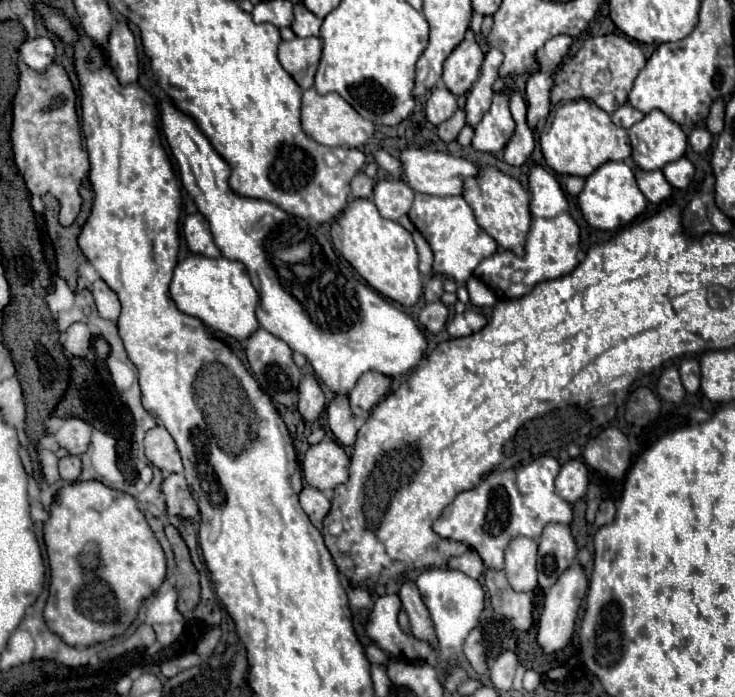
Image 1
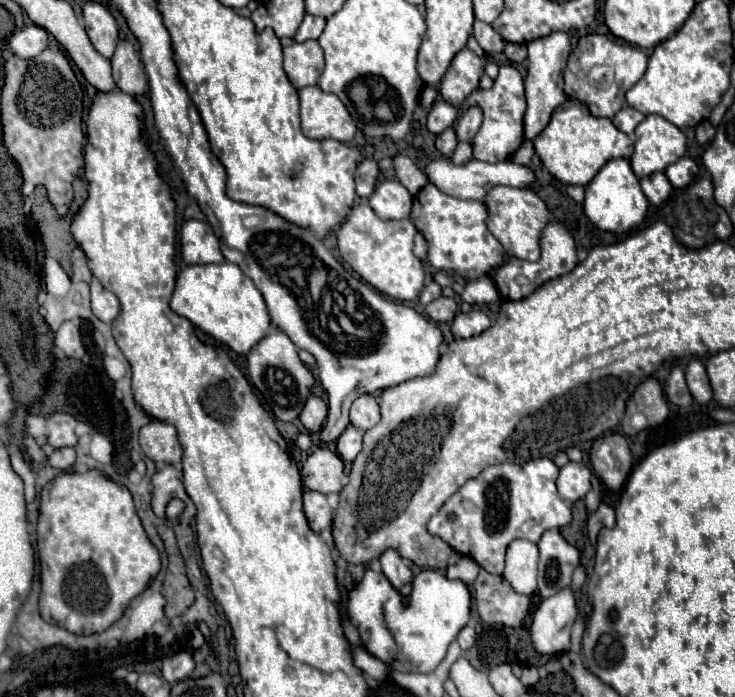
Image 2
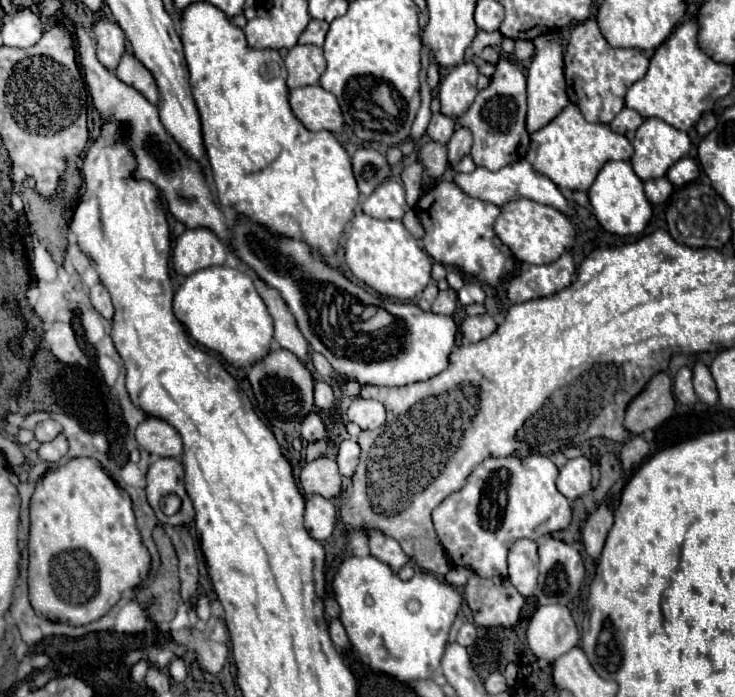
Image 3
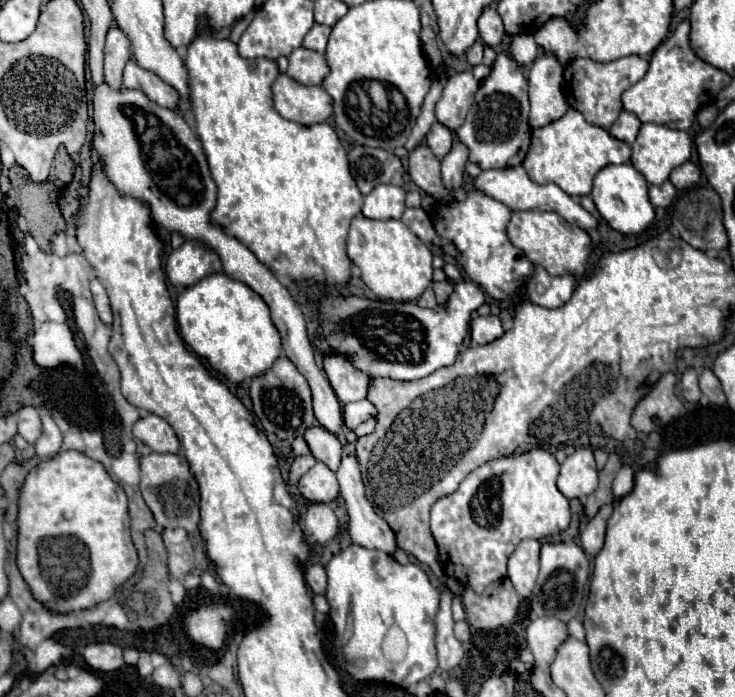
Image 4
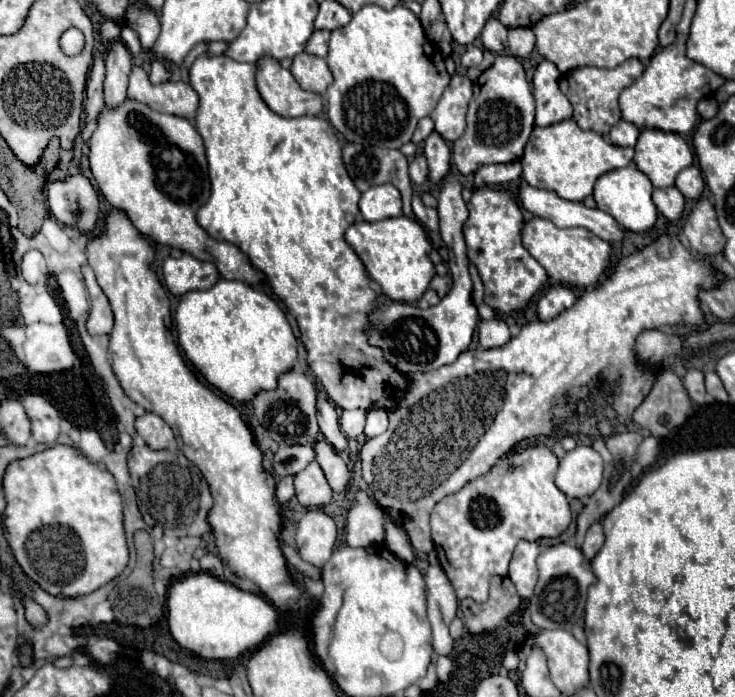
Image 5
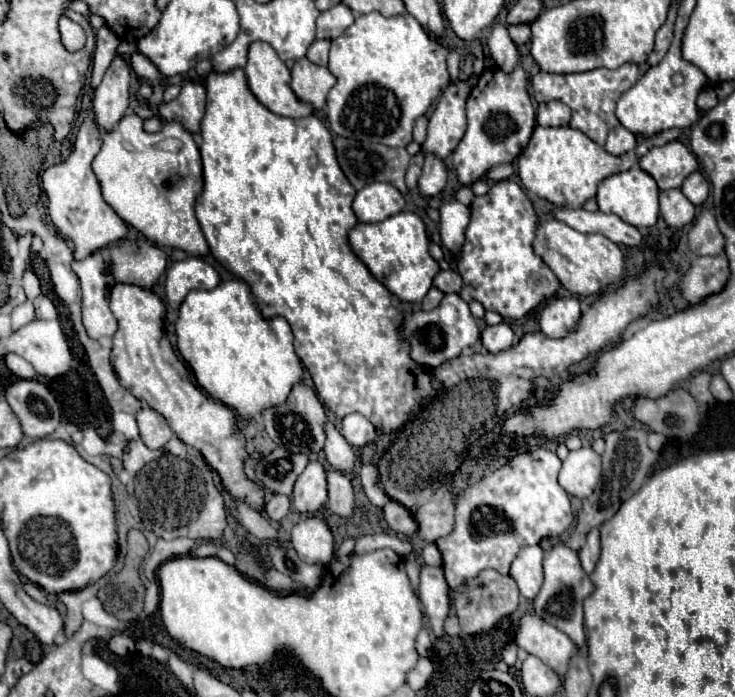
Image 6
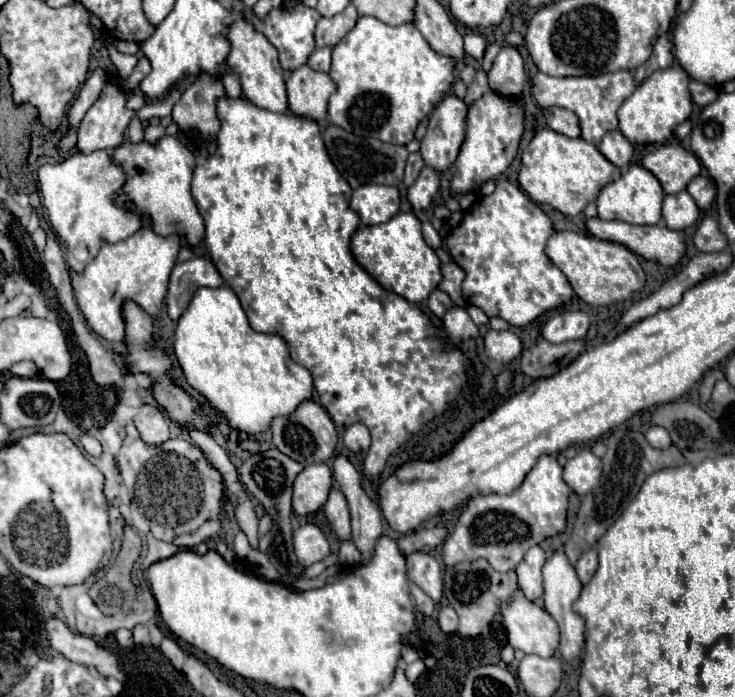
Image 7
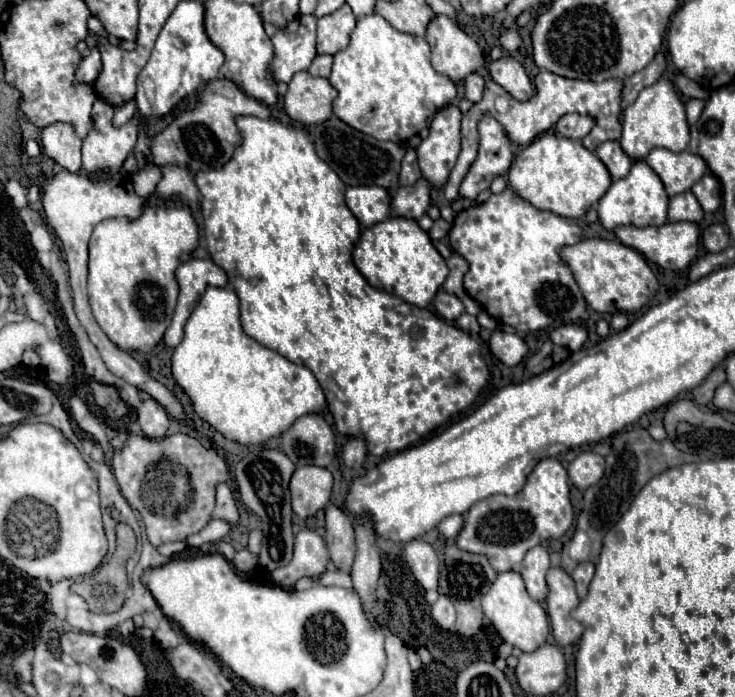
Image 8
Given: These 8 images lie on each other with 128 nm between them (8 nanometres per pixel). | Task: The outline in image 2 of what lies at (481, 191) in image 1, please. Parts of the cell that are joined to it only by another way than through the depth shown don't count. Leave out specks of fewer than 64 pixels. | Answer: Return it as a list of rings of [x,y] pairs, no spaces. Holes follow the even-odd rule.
[[[512,186],[490,188],[482,202],[488,208],[486,226],[496,236],[496,240],[504,246],[506,254],[522,260],[538,260],[540,246],[536,244],[536,240],[540,240],[540,228],[548,224],[548,216],[550,216],[546,204],[530,188],[512,188]]]

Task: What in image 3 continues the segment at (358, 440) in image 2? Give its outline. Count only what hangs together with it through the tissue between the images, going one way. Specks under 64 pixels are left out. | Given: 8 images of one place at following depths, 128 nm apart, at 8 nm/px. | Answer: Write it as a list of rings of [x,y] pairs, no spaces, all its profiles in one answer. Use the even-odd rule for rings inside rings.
[[[342,440],[338,446],[338,468],[342,476],[352,476],[356,464],[358,464],[358,456],[360,456],[360,446],[356,440]]]

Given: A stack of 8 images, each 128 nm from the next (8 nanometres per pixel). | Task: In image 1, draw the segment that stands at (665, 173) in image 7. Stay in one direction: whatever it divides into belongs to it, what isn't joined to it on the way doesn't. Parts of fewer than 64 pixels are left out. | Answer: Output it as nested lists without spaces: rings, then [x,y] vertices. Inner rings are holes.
[[[652,110],[650,114],[646,114],[640,122],[636,122],[632,128],[628,128],[628,136],[632,142],[632,160],[642,170],[660,170],[668,162],[682,158],[686,152],[686,134],[662,110]]]

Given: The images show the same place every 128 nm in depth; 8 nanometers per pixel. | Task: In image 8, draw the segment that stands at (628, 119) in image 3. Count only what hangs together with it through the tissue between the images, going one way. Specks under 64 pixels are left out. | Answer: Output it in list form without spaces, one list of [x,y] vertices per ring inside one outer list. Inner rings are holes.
[[[608,140],[604,144],[600,144],[596,148],[596,156],[606,164],[606,168],[610,170],[612,178],[624,178],[632,166],[632,160],[628,158],[628,154],[622,150],[618,140]]]

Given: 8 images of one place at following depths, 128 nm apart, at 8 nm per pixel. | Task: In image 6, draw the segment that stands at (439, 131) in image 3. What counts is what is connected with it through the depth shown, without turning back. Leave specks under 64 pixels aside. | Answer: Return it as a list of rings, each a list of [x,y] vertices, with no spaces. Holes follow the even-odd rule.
[[[426,154],[422,176],[420,176],[420,182],[418,182],[420,192],[424,196],[438,196],[442,192],[444,184],[446,184],[444,162],[434,154]]]

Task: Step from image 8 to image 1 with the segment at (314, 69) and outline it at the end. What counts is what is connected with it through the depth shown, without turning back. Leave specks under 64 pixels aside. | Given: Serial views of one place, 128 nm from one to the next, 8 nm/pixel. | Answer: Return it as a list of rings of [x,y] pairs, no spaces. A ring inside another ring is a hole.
[[[302,2],[294,4],[294,18],[292,18],[292,30],[296,36],[306,38],[306,36],[318,36],[322,20],[312,14]]]

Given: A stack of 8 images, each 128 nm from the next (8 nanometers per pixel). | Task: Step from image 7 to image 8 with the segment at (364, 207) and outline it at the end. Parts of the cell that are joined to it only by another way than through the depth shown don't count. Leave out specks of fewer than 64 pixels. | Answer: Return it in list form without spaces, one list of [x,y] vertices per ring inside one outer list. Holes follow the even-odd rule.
[[[380,186],[348,188],[346,204],[364,228],[378,224],[390,216],[390,194]]]

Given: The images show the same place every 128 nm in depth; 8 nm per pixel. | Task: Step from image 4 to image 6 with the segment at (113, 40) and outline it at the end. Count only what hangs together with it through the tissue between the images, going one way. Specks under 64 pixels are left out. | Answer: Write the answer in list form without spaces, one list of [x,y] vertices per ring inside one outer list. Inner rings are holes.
[[[118,54],[94,92],[96,122],[102,130],[112,130],[126,114],[130,98],[130,72],[132,68],[128,60]]]

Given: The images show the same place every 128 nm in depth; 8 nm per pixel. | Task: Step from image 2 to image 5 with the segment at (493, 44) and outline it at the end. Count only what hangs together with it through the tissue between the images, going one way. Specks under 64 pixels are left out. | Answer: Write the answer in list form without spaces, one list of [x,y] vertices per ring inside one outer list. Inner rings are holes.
[[[468,48],[468,52],[462,56],[462,66],[470,68],[470,66],[478,66],[482,60],[482,50],[480,48]]]

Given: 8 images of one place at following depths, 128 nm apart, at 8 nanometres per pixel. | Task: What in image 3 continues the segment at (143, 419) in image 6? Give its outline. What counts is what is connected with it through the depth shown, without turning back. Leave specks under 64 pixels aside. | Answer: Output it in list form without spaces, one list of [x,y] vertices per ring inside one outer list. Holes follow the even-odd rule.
[[[146,418],[136,428],[136,440],[138,444],[156,456],[164,458],[178,458],[182,454],[182,438],[168,422],[160,418]]]

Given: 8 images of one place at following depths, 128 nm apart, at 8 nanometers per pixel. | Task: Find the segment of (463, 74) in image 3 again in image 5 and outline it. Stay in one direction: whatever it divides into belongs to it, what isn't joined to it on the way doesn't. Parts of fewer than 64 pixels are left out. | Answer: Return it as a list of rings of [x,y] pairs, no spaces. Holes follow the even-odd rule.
[[[456,74],[446,86],[442,98],[432,110],[430,118],[436,124],[436,132],[444,136],[444,140],[454,142],[466,130],[466,110],[472,98],[472,82],[468,76]]]

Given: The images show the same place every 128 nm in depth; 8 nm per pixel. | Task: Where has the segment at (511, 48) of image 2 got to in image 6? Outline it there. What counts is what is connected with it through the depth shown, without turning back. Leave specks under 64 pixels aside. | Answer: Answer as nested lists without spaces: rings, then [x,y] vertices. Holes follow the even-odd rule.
[[[516,24],[516,26],[508,26],[510,38],[514,40],[514,44],[526,44],[530,40],[530,26],[528,24]]]

